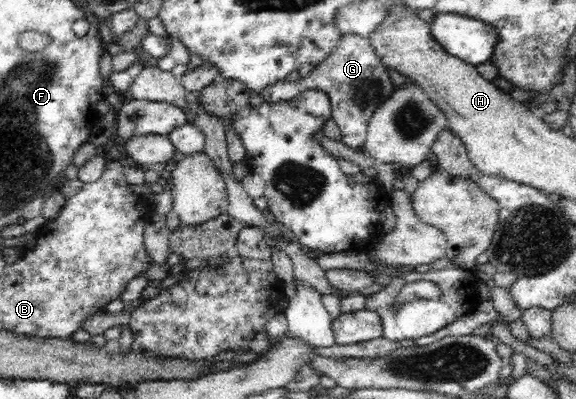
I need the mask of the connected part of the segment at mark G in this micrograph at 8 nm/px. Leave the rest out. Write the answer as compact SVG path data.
M347 34L339 38L331 54L314 66L309 76L299 77L295 81L283 78L275 84L265 86L259 94L267 102L278 103L297 98L304 90L325 90L332 106L332 118L342 135L342 142L360 152L364 146L372 114L390 97L393 89L387 66L381 62L379 55L371 46L371 39L357 34Z

